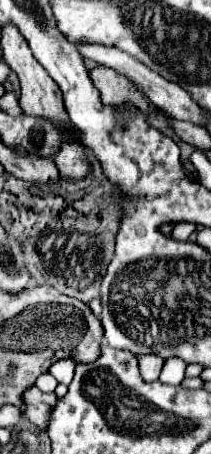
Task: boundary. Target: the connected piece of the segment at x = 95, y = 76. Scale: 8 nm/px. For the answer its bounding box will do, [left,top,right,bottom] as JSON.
[90,65,158,115]

